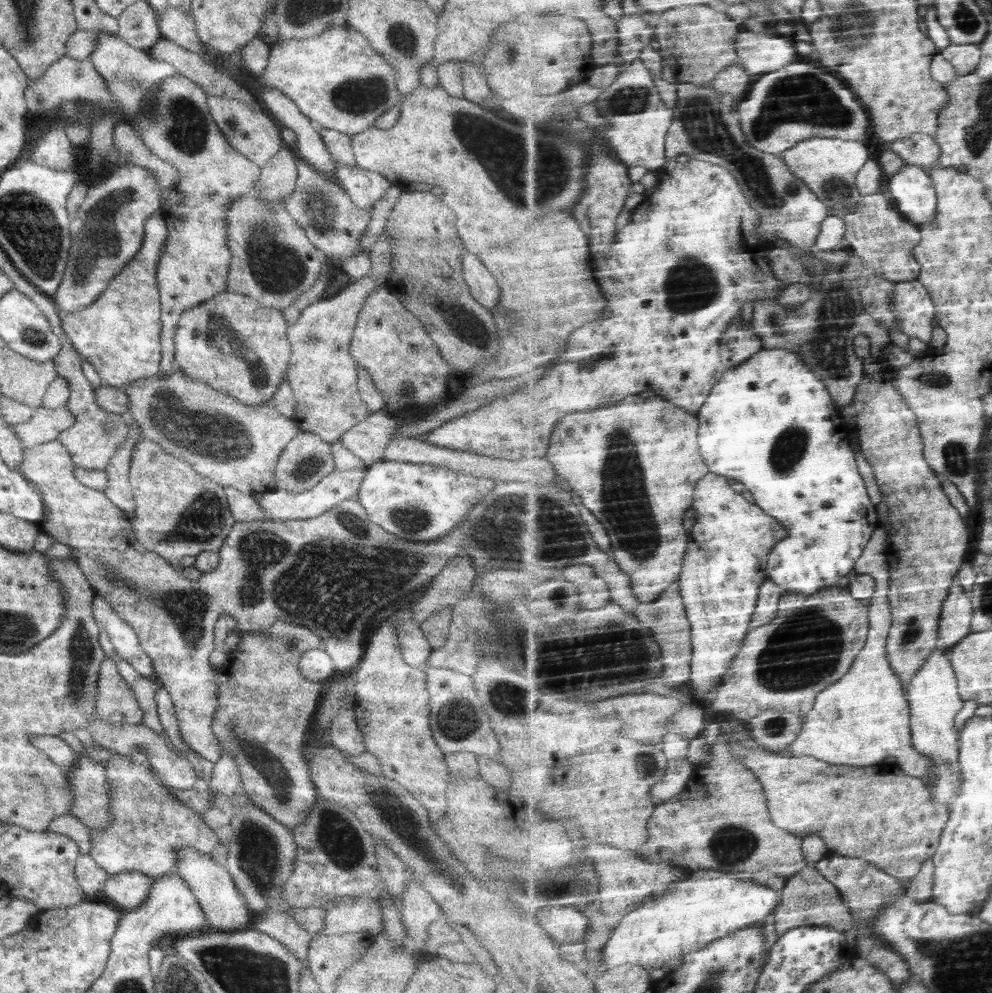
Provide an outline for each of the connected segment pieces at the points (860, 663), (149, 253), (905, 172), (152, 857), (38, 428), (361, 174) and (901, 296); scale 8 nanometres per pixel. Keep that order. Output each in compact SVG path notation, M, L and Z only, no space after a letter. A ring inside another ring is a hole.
M884 528L874 533L870 544L866 546L864 554L860 556L854 570L858 574L872 574L877 580L876 596L871 601L871 633L867 646L852 666L850 674L846 674L837 682L838 686L830 686L819 695L814 710L806 716L803 733L790 746L794 757L815 757L831 764L850 765L854 767L872 767L886 762L897 762L908 774L923 778L925 781L938 780L937 765L931 756L925 756L914 746L914 731L912 731L911 702L907 698L908 689L905 688L902 677L896 673L888 655L889 638L895 626L893 606L891 605L891 566L887 555L888 536Z
M159 209L146 219L144 238L138 254L124 266L124 270L120 274L111 279L109 286L98 295L98 298L90 306L84 306L82 310L78 310L74 314L58 310L62 330L71 340L81 358L88 360L94 366L103 385L121 388L128 382L152 378L160 372L162 321L157 266L167 238L168 227L166 227L162 210Z
M908 165L891 177L890 191L903 215L919 226L936 220L939 213L939 190L935 180L918 166Z
M133 750L130 755L111 756L101 764L106 767L110 782L110 812L112 819L106 829L92 829L90 856L108 875L122 871L160 877L176 865L176 852L182 846L210 856L217 863L224 862L220 836L206 825L202 815L182 804L171 790L158 779L144 750Z
M62 405L58 408L38 407L29 422L10 427L26 448L56 439L60 432L64 432L74 422L75 414L66 405Z
M334 160L337 166L337 184L351 198L351 202L359 210L368 211L386 194L392 185L382 174L370 170L348 169Z
M899 282L892 296L892 310L899 314L900 330L930 344L938 316L935 299L922 282Z

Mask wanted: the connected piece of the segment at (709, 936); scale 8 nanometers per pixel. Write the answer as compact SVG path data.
M725 874L717 879L692 879L686 878L668 892L659 894L656 900L651 900L644 907L628 914L620 925L613 927L614 936L604 950L604 966L598 970L603 974L610 968L618 968L622 964L640 965L649 968L658 960L668 961L682 959L692 952L704 949L722 937L728 937L740 929L753 924L761 924L768 916L782 907L785 902L785 891L774 890L766 883L752 880L742 880L737 875Z

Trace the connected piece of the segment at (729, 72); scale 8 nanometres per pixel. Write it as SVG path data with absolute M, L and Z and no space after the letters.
M740 65L730 66L723 70L712 83L718 91L732 95L735 102L742 102L748 98L752 86L757 82L759 76L750 74L746 67Z

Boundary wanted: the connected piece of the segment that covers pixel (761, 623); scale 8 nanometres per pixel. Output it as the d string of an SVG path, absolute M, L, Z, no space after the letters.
M768 578L764 582L763 588L760 589L760 602L756 605L756 622L751 623L750 633L776 621L779 616L780 600L783 600L784 594L788 593L779 583L774 582L774 579Z

